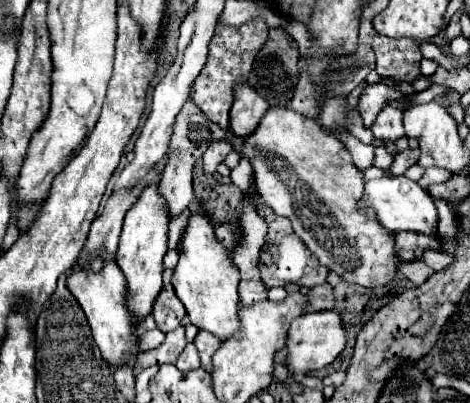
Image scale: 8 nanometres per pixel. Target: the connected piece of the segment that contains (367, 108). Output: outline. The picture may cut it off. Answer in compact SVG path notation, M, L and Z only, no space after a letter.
M375 83L375 85L367 85L359 97L359 115L365 123L365 127L371 127L371 123L375 121L375 117L379 115L379 111L383 107L389 105L389 101L400 99L404 96L401 91L387 87L383 83Z

